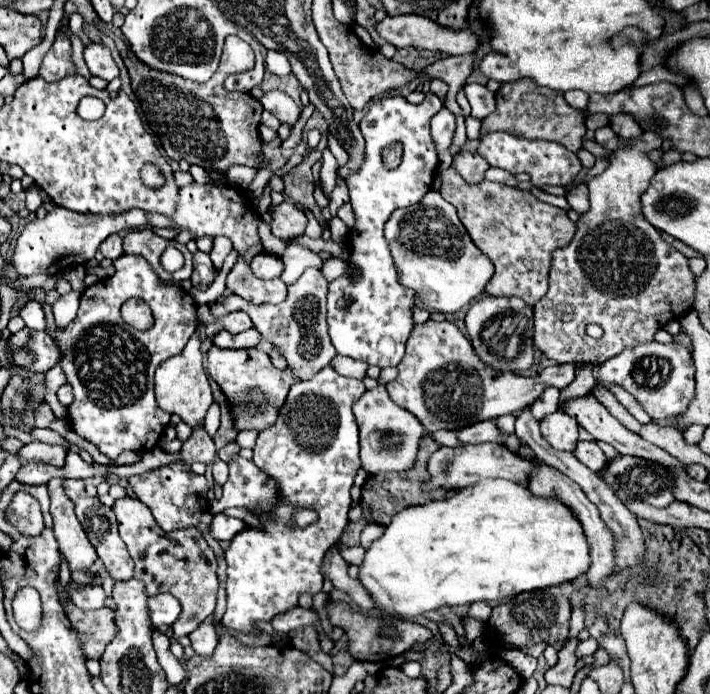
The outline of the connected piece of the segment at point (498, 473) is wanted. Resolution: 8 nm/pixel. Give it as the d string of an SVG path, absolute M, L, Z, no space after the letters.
M460 444L456 448L442 446L438 452L434 452L434 456L430 456L428 468L430 468L432 478L426 484L426 490L438 488L438 486L466 488L466 486L472 486L486 478L504 478L504 480L528 486L530 472L534 472L534 462L530 462L514 452L508 452L508 448L500 446L500 444Z

